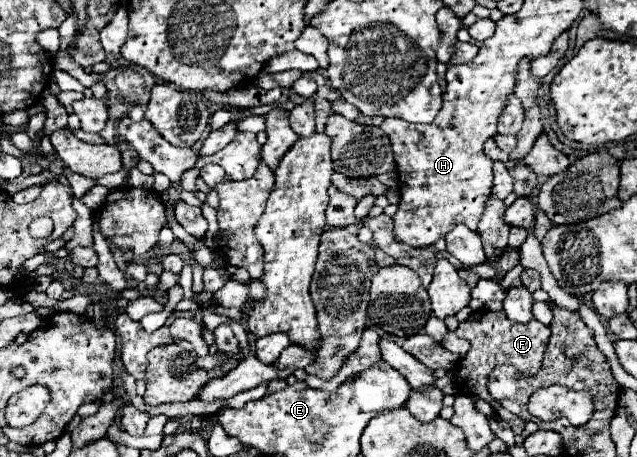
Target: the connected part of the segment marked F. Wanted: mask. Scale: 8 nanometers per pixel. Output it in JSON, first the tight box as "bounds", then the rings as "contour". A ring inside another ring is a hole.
{"bounds":[455,310,551,402],"contour":[[[479,310],[479,312],[473,312],[469,316],[469,320],[461,322],[457,326],[455,334],[469,340],[469,344],[471,344],[469,354],[465,354],[465,358],[459,360],[457,370],[455,370],[455,380],[457,380],[459,388],[465,390],[467,394],[473,394],[473,396],[479,396],[479,398],[491,402],[487,382],[489,382],[489,374],[493,372],[493,368],[501,366],[501,364],[509,364],[509,366],[515,366],[525,376],[537,374],[541,370],[541,360],[543,360],[543,352],[545,352],[551,330],[549,330],[549,326],[545,326],[537,320],[519,324],[519,322],[507,320],[507,316],[503,312]]]}

